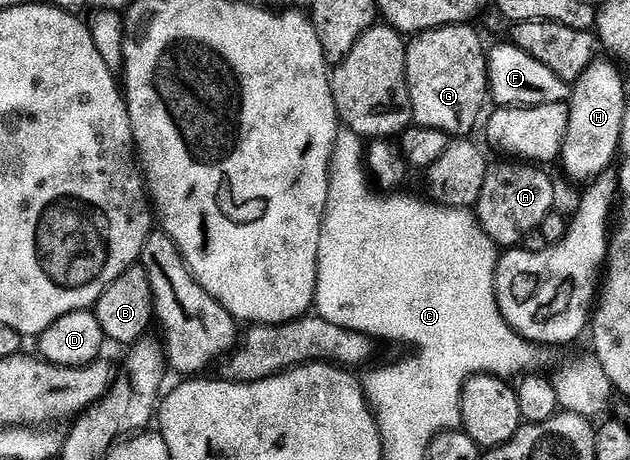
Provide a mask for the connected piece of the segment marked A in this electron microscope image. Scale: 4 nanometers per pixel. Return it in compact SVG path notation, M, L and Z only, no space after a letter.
M499 160L496 164L488 165L485 176L485 188L481 188L477 218L486 235L499 248L515 248L542 227L545 216L549 216L555 209L555 182L546 174L546 169L535 164L528 164L523 160Z

